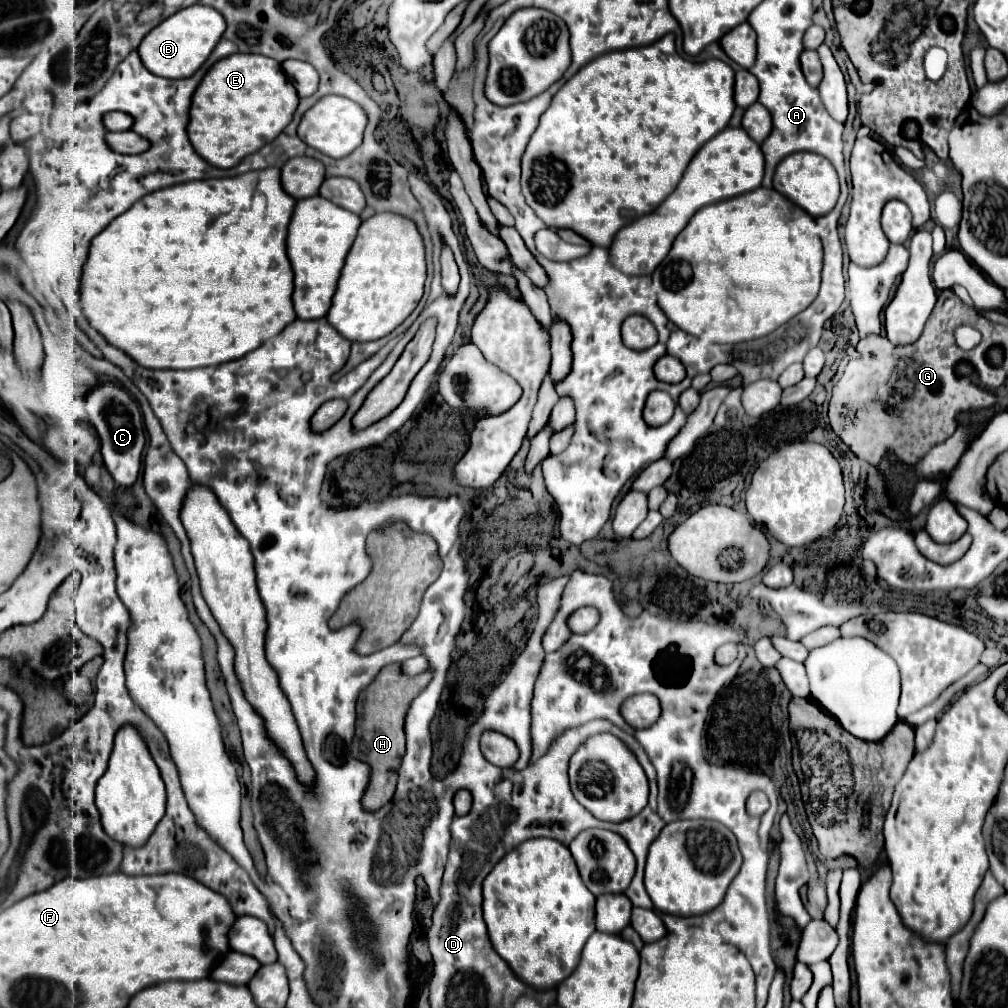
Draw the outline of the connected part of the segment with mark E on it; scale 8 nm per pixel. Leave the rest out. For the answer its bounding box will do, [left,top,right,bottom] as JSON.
[187,52,299,168]

